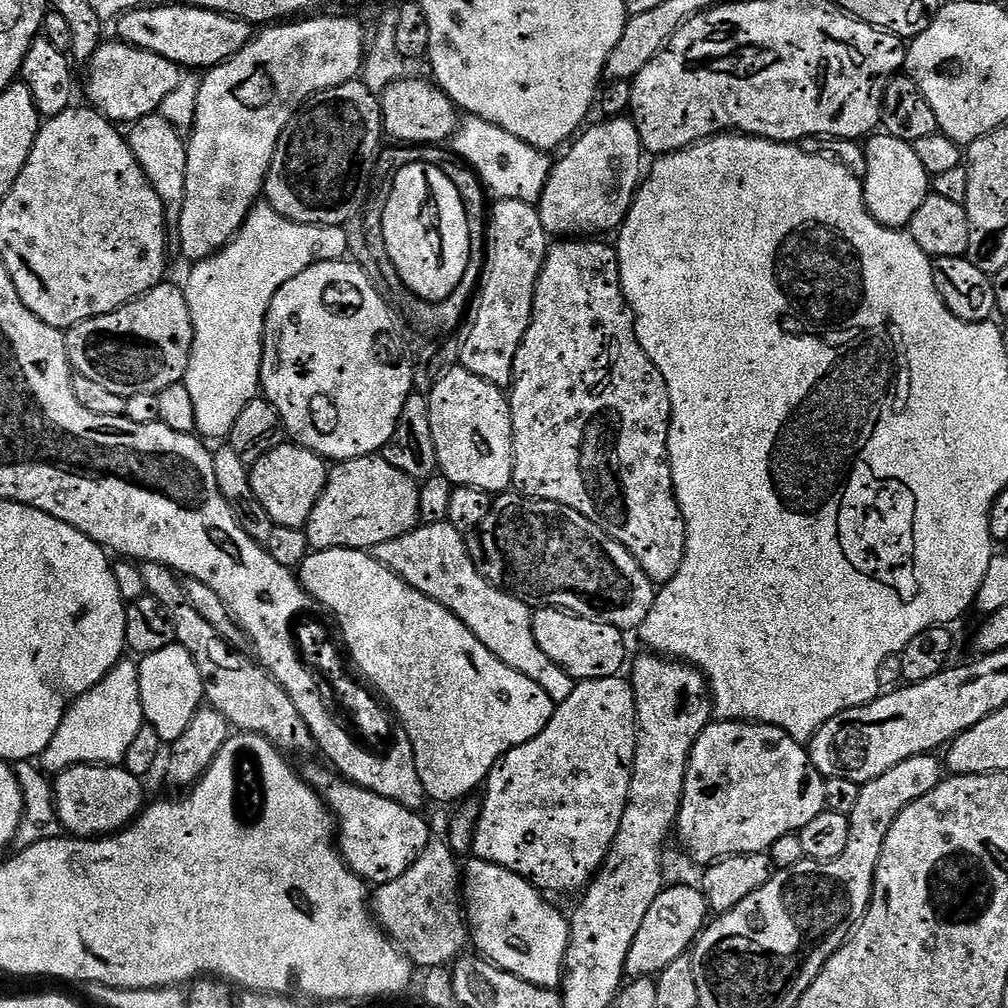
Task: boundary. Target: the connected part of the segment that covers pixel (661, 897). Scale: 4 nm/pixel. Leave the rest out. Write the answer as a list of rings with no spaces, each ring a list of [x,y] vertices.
[[[676,884],[665,887],[663,892],[654,898],[654,906],[650,906],[642,927],[638,929],[638,938],[630,946],[630,954],[626,956],[625,973],[632,978],[655,977],[674,958],[685,955],[695,944],[700,933],[704,931],[710,920],[708,900],[699,887],[691,888],[688,884]]]

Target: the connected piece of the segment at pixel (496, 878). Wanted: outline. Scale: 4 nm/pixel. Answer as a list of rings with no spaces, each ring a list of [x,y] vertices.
[[[472,858],[467,863],[462,868],[462,904],[475,951],[534,986],[559,989],[568,949],[569,917],[547,904],[545,893],[518,874],[485,860]]]

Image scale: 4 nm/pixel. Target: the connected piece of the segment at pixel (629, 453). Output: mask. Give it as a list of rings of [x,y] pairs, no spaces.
[[[564,238],[548,249],[548,257],[534,290],[530,326],[526,330],[526,338],[522,338],[522,346],[518,346],[518,354],[514,358],[514,379],[507,393],[512,415],[512,488],[529,500],[549,500],[578,510],[578,514],[590,518],[590,522],[597,524],[611,540],[626,546],[653,584],[663,586],[678,574],[678,570],[682,570],[682,558],[686,554],[686,522],[680,503],[676,501],[672,467],[668,461],[668,425],[672,423],[670,390],[666,386],[666,378],[662,378],[658,366],[650,362],[636,337],[636,313],[624,296],[620,259],[615,247],[611,243],[600,243],[604,242],[596,238]]]

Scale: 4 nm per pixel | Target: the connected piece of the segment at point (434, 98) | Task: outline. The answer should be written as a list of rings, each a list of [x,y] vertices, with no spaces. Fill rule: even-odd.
[[[405,78],[394,82],[379,97],[380,117],[384,120],[384,132],[392,135],[404,146],[436,146],[439,140],[447,141],[455,133],[458,127],[458,109],[453,104],[452,99],[445,94],[431,79],[428,80],[411,80]]]

